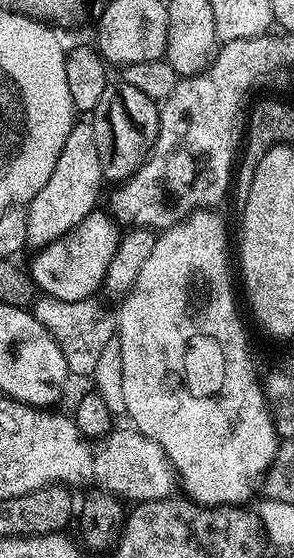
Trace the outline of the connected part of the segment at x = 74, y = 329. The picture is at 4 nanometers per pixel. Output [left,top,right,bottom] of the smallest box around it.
[32,295,117,376]

